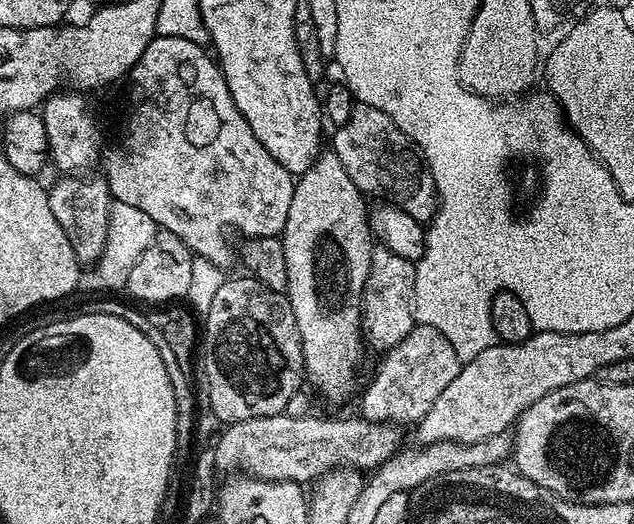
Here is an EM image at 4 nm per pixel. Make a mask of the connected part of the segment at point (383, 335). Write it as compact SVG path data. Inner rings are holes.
M375 246L370 258L366 284L362 290L362 330L367 344L379 353L400 346L415 327L414 290L416 289L416 264L404 257L396 257L392 249Z

